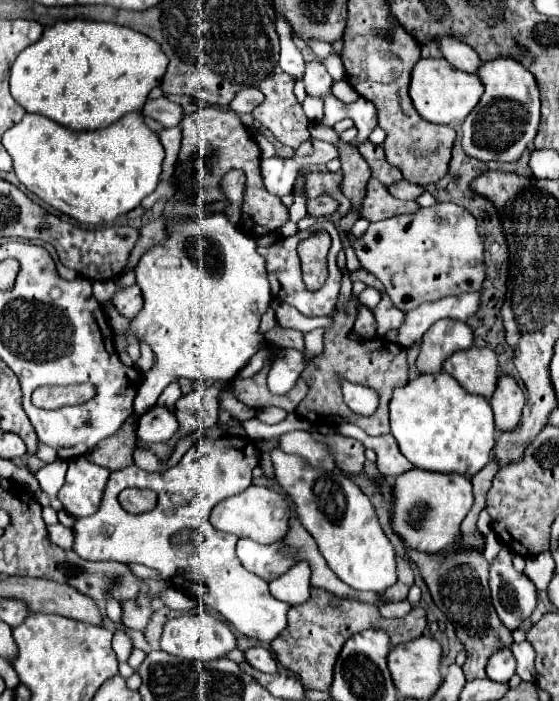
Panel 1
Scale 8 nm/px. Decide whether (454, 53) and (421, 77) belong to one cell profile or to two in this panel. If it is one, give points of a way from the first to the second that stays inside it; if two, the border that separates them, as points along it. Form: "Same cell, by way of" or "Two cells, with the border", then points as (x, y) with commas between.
Two cells, with the border (443, 57), (447, 59), (449, 63), (452, 63), (453, 67), (456, 67), (461, 71), (466, 71), (470, 74), (476, 74)

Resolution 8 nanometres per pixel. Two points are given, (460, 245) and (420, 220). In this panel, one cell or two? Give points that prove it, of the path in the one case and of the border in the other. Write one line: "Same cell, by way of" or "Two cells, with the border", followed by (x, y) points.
Same cell, by way of (438, 238)

